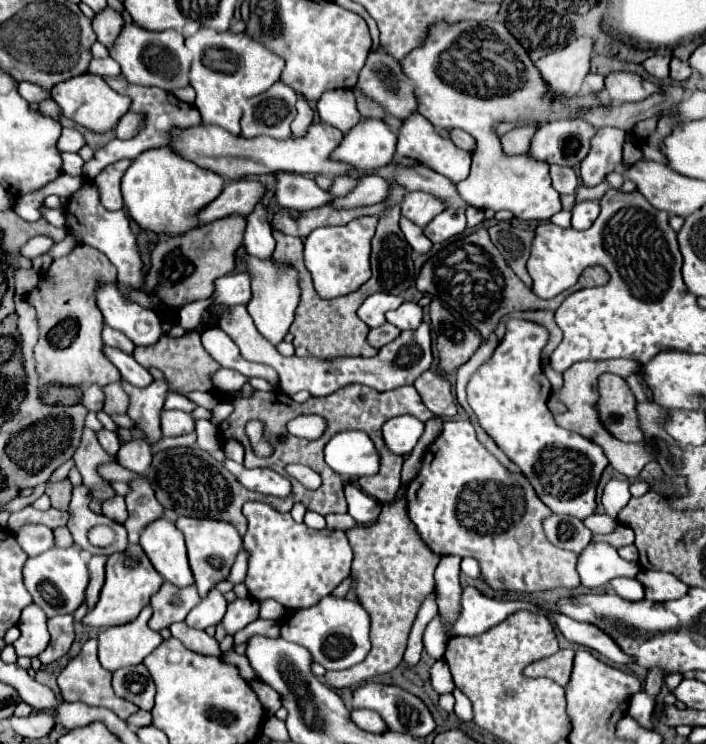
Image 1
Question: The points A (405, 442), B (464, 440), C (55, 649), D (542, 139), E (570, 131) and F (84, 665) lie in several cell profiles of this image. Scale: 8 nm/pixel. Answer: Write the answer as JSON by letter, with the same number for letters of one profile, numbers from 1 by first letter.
{"A":1,"B":2,"C":3,"D":4,"E":4,"F":5}

